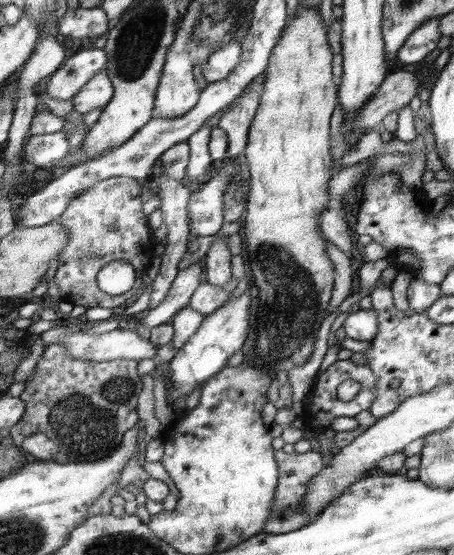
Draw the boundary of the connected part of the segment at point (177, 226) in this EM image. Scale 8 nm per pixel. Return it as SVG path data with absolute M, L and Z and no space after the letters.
M161 173L159 175L158 195L161 198L161 206L159 210L163 212L163 224L167 228L167 242L165 246L165 252L163 258L161 258L161 265L156 279L153 281L153 292L151 293L151 301L148 309L153 309L167 297L169 294L171 283L175 281L177 277L177 271L179 270L179 261L188 249L188 242L190 239L190 228L187 218L187 205L192 195L193 189L189 189L183 185L182 181L175 179L168 179L167 175Z

